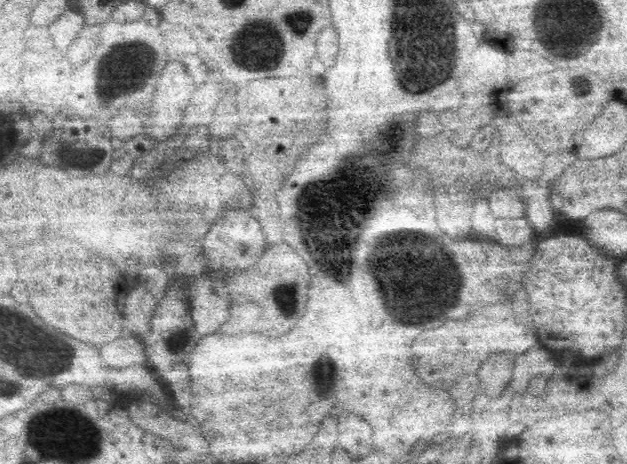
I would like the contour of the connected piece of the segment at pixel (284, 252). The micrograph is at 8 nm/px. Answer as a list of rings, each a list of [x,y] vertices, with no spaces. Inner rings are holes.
[[[287,244],[275,246],[275,250],[271,250],[269,256],[263,256],[263,260],[257,262],[253,268],[257,268],[257,270],[253,274],[246,273],[242,281],[229,281],[229,316],[221,325],[221,332],[223,334],[263,332],[271,338],[283,336],[305,314],[307,290],[309,290],[309,282],[311,282],[309,268],[307,268],[305,260]],[[279,312],[283,312],[283,318],[279,318]]]

